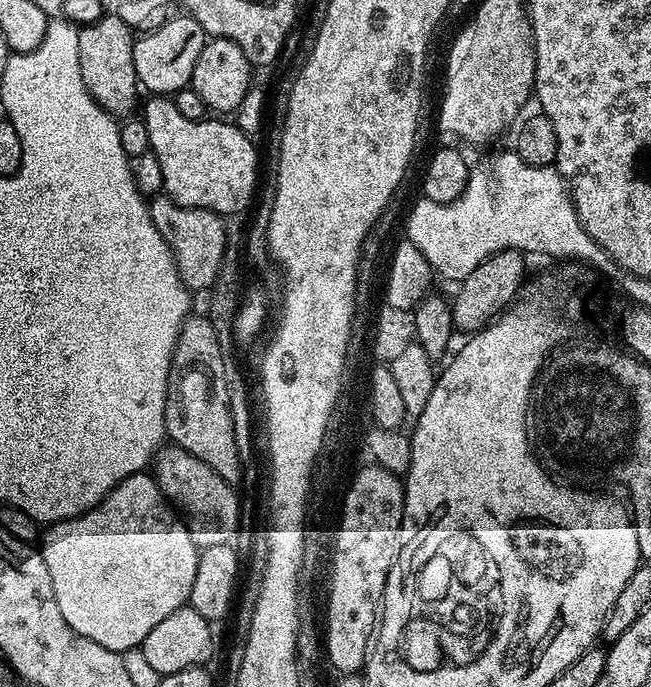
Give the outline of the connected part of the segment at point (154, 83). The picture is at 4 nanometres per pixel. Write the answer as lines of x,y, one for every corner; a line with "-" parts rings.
179,15
165,24
157,23
151,30
144,32
145,36
137,35
131,45
139,87
143,91
145,88
148,94
175,94
191,85
194,62
198,62
198,54
202,54
206,37
195,15

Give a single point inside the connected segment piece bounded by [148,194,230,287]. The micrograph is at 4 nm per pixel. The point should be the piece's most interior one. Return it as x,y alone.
195,232

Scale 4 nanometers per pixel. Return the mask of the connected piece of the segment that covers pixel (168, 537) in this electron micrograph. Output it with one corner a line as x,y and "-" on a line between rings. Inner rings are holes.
147,471
128,476
89,512
47,525
45,532
48,533
45,536
43,533
38,550
46,562
46,570
50,570
54,602
58,602
62,618
66,618
68,625
82,634
82,638
90,638
90,642
98,642
98,646
123,654
131,648
140,648
146,634
150,634
162,618
188,604
200,554
194,538
190,538
187,523
165,500
159,484

